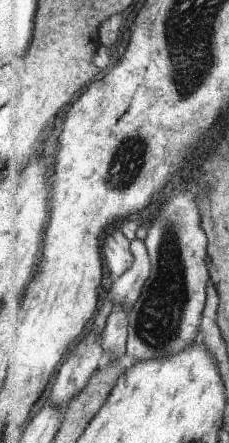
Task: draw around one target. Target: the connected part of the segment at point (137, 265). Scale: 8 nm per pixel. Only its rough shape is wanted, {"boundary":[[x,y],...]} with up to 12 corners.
{"boundary":[[131,241],[134,264],[111,287],[114,305],[133,306],[152,274],[145,241]]}

